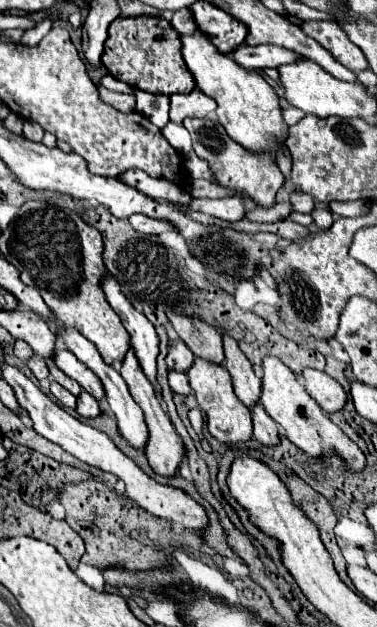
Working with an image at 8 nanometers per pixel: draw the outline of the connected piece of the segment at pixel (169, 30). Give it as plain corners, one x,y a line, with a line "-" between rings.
117,17
109,27
109,37
105,41
103,65
111,77
137,87
147,93
173,95
189,93
195,87
191,73
183,69
183,57
179,57
181,39
171,23
159,17

